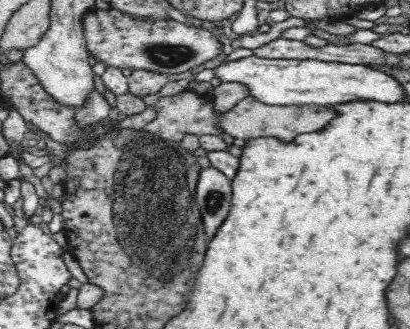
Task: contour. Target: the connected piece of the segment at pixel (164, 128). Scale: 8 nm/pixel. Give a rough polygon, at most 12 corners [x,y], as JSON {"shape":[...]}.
{"shape":[[188,90],[161,97],[146,131],[181,141],[226,133],[294,140],[324,128],[336,112],[274,106],[253,96],[216,114]]}

